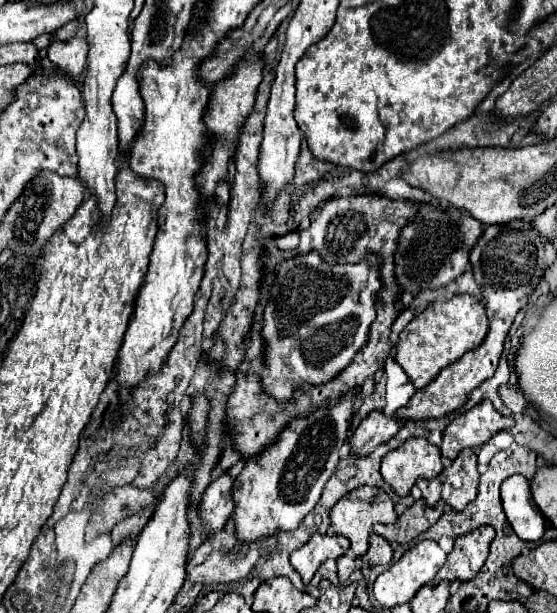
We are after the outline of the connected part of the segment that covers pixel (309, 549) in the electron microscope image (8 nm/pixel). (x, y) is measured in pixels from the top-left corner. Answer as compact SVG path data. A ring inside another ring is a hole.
M315 534L309 542L305 542L301 548L291 552L291 566L301 574L303 582L309 584L317 568L327 558L339 558L349 548L349 540L341 536L329 536L329 534Z

